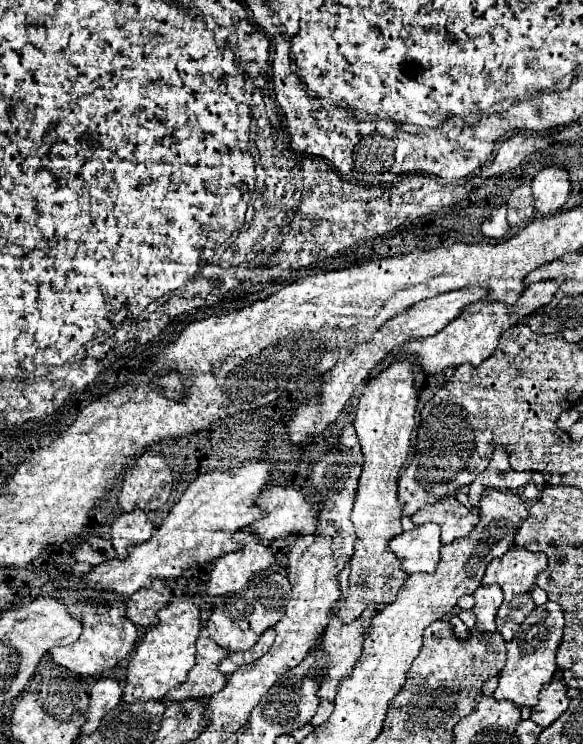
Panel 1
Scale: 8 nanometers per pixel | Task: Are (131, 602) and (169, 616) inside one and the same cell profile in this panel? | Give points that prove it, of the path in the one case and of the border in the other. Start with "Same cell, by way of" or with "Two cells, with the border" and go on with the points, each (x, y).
Two cells, with the border (144, 630), (158, 625), (159, 619), (156, 617), (156, 613), (167, 607), (174, 595)

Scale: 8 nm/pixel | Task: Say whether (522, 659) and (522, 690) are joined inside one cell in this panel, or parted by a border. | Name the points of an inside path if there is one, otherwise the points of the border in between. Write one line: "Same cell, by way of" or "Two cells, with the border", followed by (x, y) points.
Same cell, by way of (514, 675)

